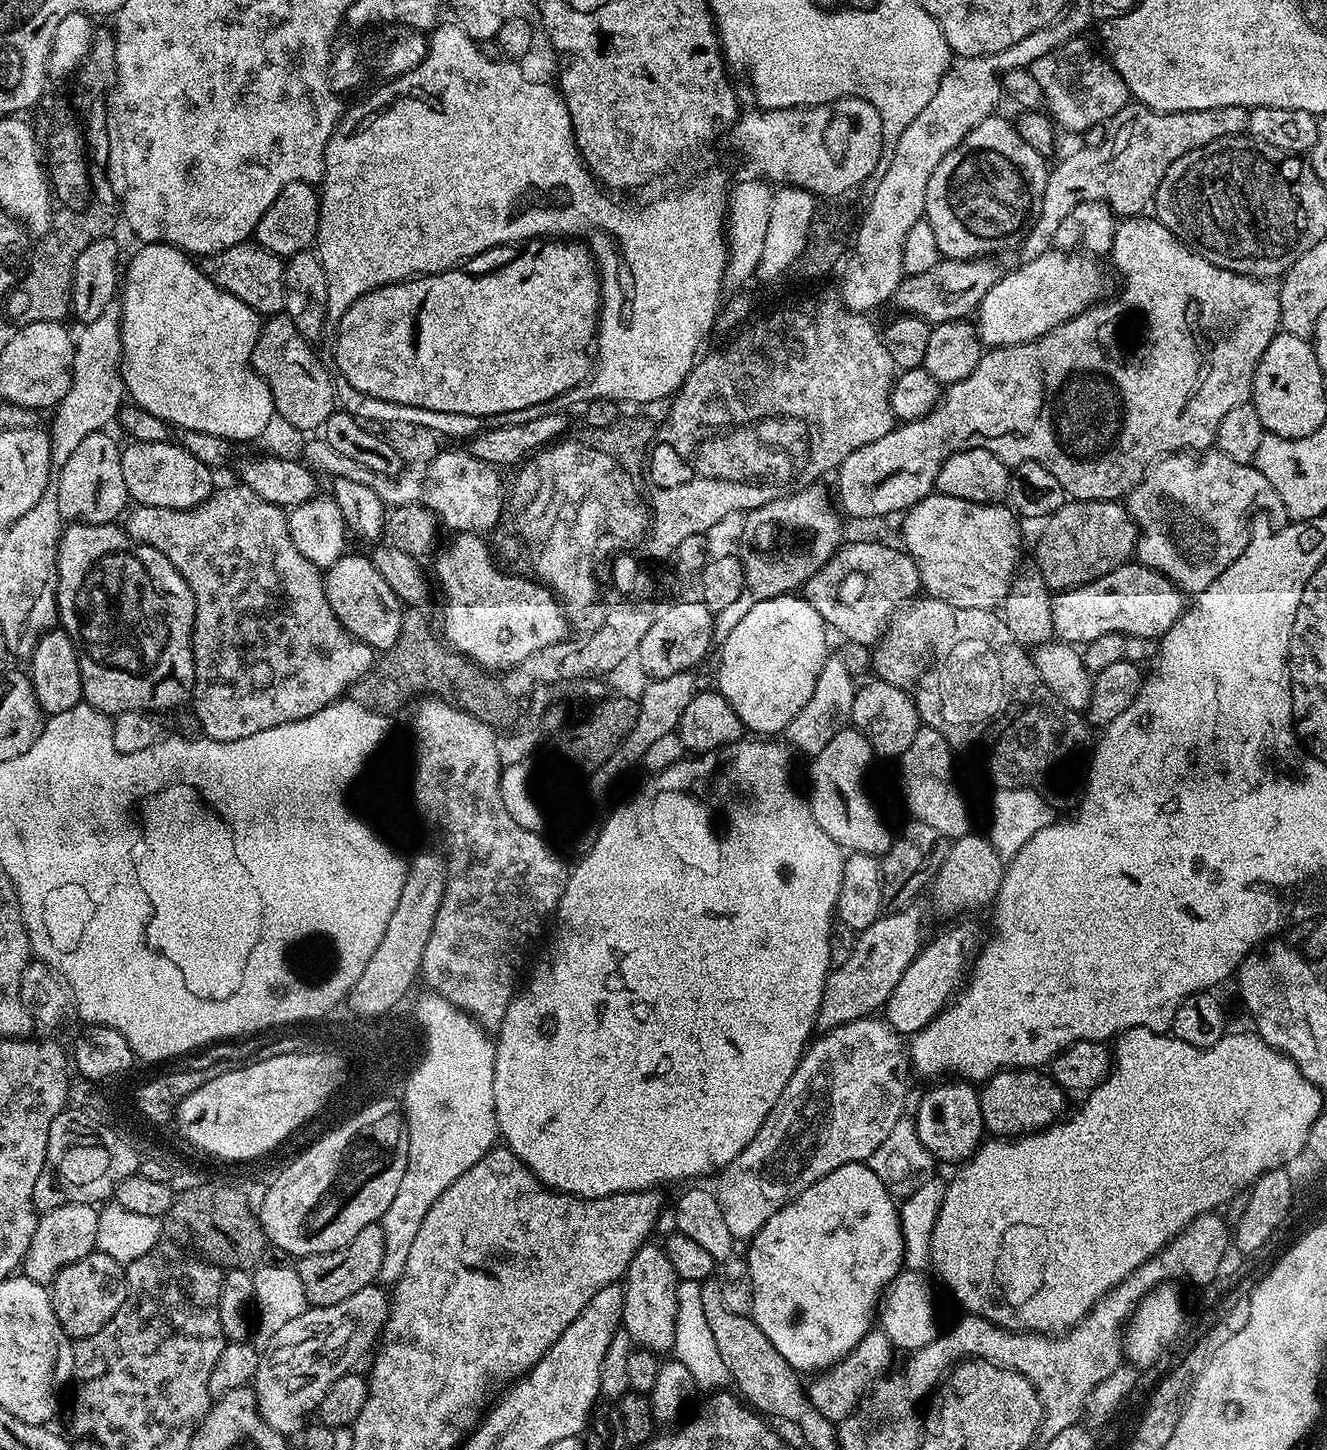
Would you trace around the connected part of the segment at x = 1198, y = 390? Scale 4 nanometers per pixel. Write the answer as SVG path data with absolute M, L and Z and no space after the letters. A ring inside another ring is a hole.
M1152 214L1130 216L1121 219L1119 223L1117 223L1110 259L1112 259L1113 266L1120 271L1121 278L1124 279L1124 289L1121 290L1120 296L1114 297L1108 305L1104 305L1104 302L1097 303L1095 306L1089 308L1087 312L1078 313L1073 320L1068 320L1065 324L1058 325L1058 327L1054 330L1050 330L1046 335L1037 338L1037 340L1031 340L1025 344L1011 344L1005 348L988 348L987 351L983 353L983 356L978 362L978 366L974 367L974 370L971 371L968 377L964 380L949 384L943 389L940 402L936 405L933 412L926 414L917 420L905 420L897 423L896 427L890 430L890 434L882 434L882 438L878 438L878 442L870 442L866 446L858 446L858 450L851 452L851 454L849 454L848 457L842 461L839 468L835 469L834 472L834 477L836 476L836 492L834 488L834 496L838 501L839 511L843 513L845 517L853 516L856 520L872 520L875 516L892 516L895 512L897 512L897 514L903 514L907 512L909 508L913 508L913 506L922 498L933 495L936 487L936 479L938 478L938 470L942 470L942 462L946 462L946 458L950 458L953 452L961 452L962 450L985 448L986 450L990 450L990 454L997 456L1003 464L1009 466L1015 466L1017 464L1021 464L1022 462L1026 462L1027 460L1030 462L1038 462L1042 466L1046 466L1046 470L1050 470L1050 474L1054 474L1054 478L1058 478L1058 482L1062 482L1065 493L1067 493L1067 495L1074 500L1120 500L1121 498L1127 497L1128 493L1134 490L1134 486L1138 486L1138 482L1142 482L1145 472L1148 471L1153 461L1155 461L1161 454L1175 454L1185 450L1211 449L1216 443L1218 422L1222 422L1222 418L1226 418L1227 412L1229 412L1229 410L1234 410L1234 406L1246 404L1251 401L1252 383L1254 382L1254 374L1256 373L1258 362L1262 358L1262 354L1266 354L1266 346L1270 346L1270 342L1273 338L1275 338L1277 332L1281 331L1279 283L1272 278L1257 280L1254 276L1237 276L1235 272L1214 266L1209 260L1202 258L1199 254L1197 254L1197 252L1192 251L1188 245L1183 244L1183 242L1181 242L1181 240L1176 237L1172 231L1170 231L1166 226L1162 226L1162 222L1157 220L1155 215Z

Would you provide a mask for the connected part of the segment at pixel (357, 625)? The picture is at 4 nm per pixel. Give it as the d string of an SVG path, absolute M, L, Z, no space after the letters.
M342 555L324 572L324 589L330 610L342 622L342 626L356 640L366 642L373 650L383 650L398 642L402 630L402 618L406 608L390 584L382 578L374 562L367 555Z

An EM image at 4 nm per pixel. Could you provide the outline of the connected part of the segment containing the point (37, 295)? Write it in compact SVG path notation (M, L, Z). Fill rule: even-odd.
M117 205L96 206L84 211L61 207L53 213L51 230L37 239L28 272L8 298L8 316L15 325L31 324L34 320L65 321L72 309L73 276L77 256L96 240L109 236L119 223Z

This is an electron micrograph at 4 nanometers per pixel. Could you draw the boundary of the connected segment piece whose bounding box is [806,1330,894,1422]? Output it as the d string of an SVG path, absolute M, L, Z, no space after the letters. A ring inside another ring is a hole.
M879 1330L867 1332L854 1350L845 1354L837 1364L831 1368L825 1368L811 1377L812 1385L808 1384L806 1391L814 1409L822 1414L824 1418L833 1422L839 1422L848 1417L851 1412L855 1412L860 1406L860 1401L873 1391L877 1381L883 1380L889 1375L892 1364L892 1354L894 1347L890 1338Z

